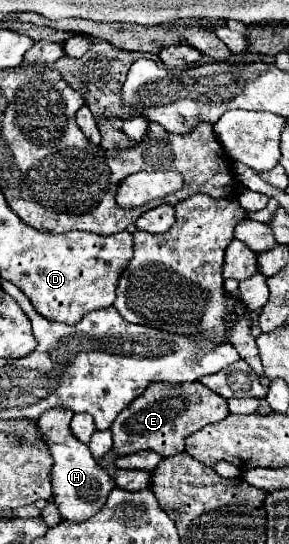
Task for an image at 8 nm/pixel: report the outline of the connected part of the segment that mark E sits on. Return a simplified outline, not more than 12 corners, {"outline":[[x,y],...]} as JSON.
{"outline":[[151,382],[115,418],[113,456],[185,450],[229,414],[201,382]]}

